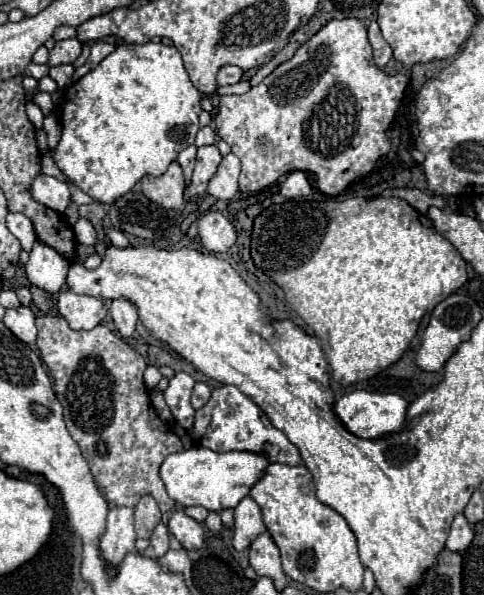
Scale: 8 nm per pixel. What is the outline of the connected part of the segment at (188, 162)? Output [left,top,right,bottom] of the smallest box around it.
[177,146,197,182]

